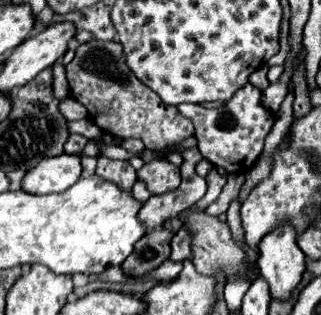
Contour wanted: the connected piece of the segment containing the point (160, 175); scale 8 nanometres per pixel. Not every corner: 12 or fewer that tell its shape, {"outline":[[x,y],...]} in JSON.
{"outline":[[154,159],[138,171],[154,195],[182,183],[180,167]]}

